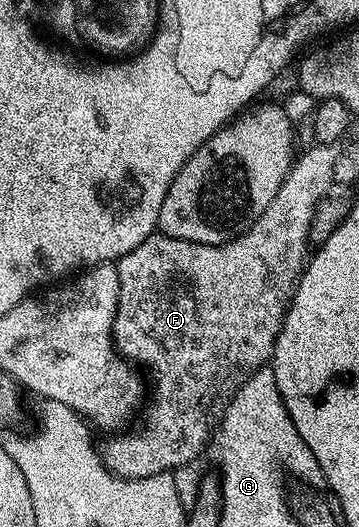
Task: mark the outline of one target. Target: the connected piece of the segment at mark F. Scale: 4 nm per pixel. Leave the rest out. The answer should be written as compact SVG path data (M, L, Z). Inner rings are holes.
M311 144L311 149L306 149L297 154L294 164L290 166L288 175L276 191L276 199L268 203L264 215L252 223L252 227L232 241L226 241L222 245L205 245L204 243L188 243L184 239L172 239L166 233L155 231L140 247L128 251L128 255L120 258L116 264L120 275L120 299L116 303L116 319L114 320L114 347L121 356L135 366L141 367L148 374L148 381L154 386L149 386L148 400L144 405L146 421L139 420L129 431L118 431L100 445L100 456L107 466L115 474L128 477L151 477L157 473L170 473L175 469L190 467L195 464L194 460L206 449L206 444L211 444L212 434L216 429L216 418L223 412L224 406L230 398L239 392L238 389L247 384L250 374L263 368L273 358L274 343L278 340L278 333L282 330L282 320L286 318L288 302L293 294L294 286L298 278L302 276L304 262L307 260L306 245L310 241L310 224L314 218L314 211L321 201L325 201L334 185L332 167L336 167L336 155L338 145Z

